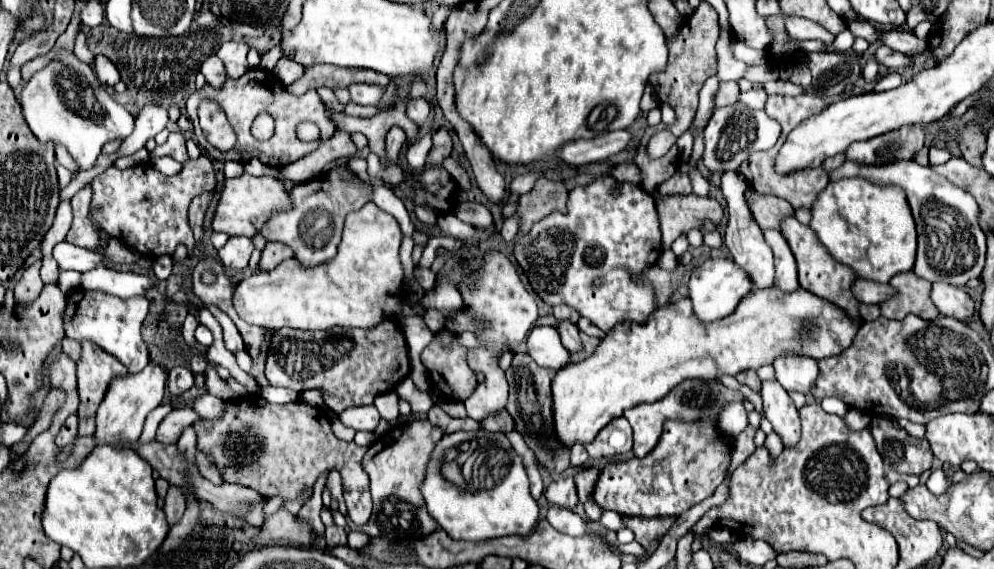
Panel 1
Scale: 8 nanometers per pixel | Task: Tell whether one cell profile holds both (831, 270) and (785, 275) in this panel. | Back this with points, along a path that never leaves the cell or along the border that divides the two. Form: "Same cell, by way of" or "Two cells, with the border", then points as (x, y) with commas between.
Two cells, with the border (781, 231), (794, 253), (798, 269), (798, 280), (801, 287)

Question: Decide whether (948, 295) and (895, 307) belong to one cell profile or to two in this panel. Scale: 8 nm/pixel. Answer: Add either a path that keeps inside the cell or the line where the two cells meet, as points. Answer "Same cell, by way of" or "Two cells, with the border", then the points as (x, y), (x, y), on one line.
Two cells, with the border (932, 283), (931, 299), (934, 303), (934, 306), (936, 306), (936, 308), (938, 308), (938, 310), (940, 311), (940, 315)

